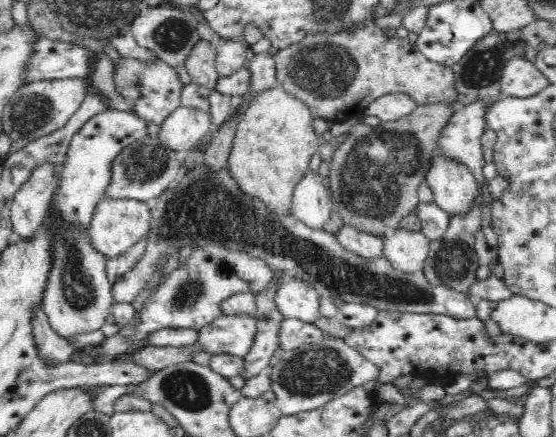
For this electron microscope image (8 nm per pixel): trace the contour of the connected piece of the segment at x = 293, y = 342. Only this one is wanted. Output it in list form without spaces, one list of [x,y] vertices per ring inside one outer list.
[[[286,318],[283,320],[280,334],[280,348],[284,351],[297,350],[300,346],[306,344],[323,343],[328,335],[326,335],[314,323],[306,323],[298,321],[294,318]]]

